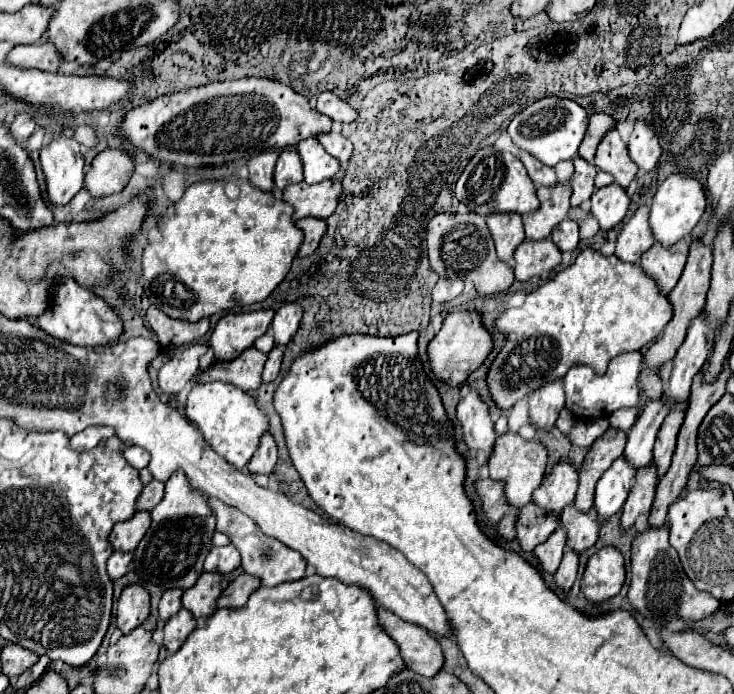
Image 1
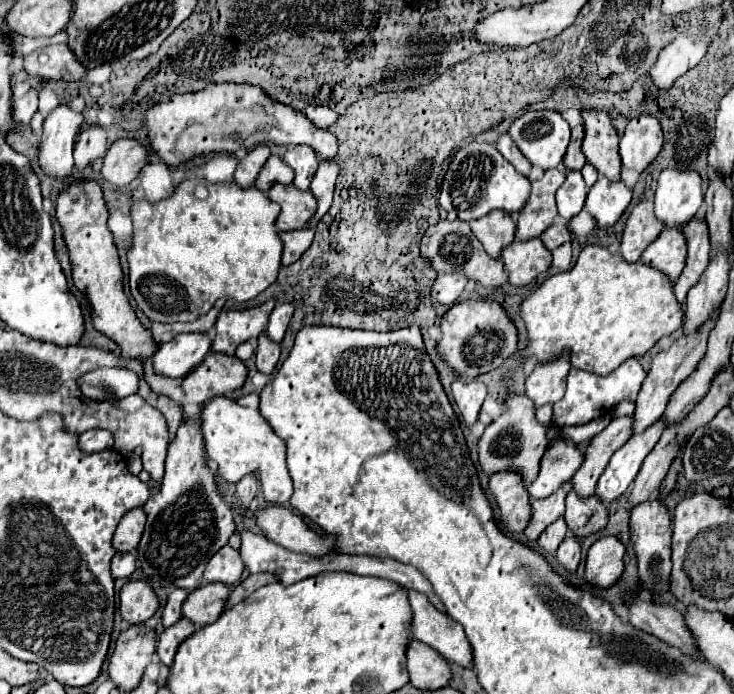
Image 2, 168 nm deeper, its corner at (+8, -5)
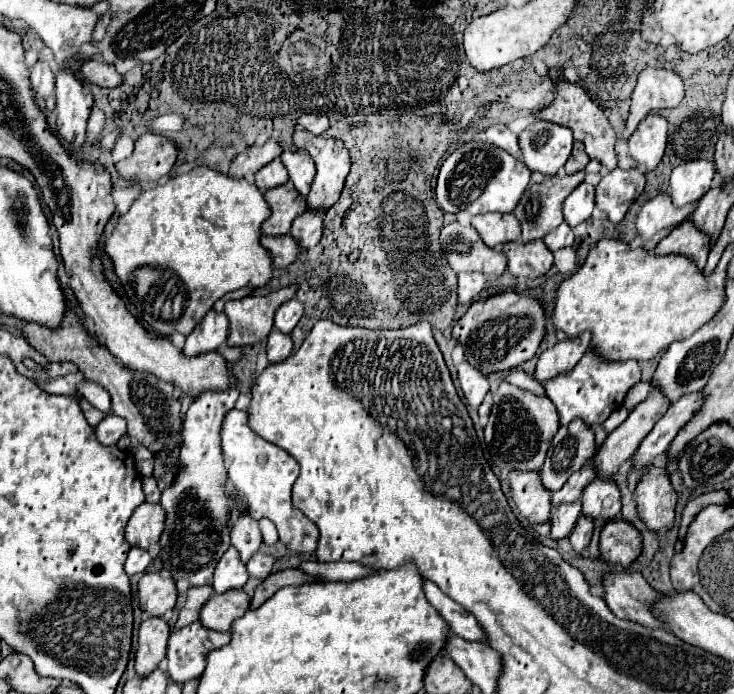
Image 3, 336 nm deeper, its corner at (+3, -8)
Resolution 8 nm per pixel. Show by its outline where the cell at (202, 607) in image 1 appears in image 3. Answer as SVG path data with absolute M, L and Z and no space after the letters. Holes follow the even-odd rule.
M228 590L224 594L214 594L212 600L208 600L200 610L200 622L210 630L226 632L236 618L244 616L248 606L250 596L244 590Z

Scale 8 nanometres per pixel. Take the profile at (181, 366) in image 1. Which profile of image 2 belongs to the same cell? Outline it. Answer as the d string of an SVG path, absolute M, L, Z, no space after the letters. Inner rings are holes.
M181 333L173 341L161 345L153 355L157 375L183 377L209 353L211 337L205 333Z

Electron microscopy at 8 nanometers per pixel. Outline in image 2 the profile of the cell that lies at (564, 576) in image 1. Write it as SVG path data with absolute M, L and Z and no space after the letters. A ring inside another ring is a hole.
M567 537L557 553L555 553L555 559L557 563L567 571L567 573L575 573L577 565L579 565L579 557L581 557L581 547L579 547L579 539L577 537Z

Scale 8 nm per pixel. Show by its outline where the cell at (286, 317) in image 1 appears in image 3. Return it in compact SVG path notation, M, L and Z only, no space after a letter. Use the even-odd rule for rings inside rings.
M292 298L278 308L278 312L274 316L274 326L280 332L290 334L294 330L294 326L298 324L298 320L302 318L302 314L304 314L304 304L298 298Z

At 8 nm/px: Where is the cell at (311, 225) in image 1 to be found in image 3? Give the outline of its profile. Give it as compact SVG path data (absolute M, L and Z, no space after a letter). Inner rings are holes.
M284 234L284 236L262 236L260 240L262 240L260 244L270 252L272 266L276 266L276 268L284 268L284 266L292 264L292 260L296 260L300 254L298 242L288 234Z

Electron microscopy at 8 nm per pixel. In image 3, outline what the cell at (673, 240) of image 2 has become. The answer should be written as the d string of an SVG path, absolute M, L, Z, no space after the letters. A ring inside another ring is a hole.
M686 220L678 224L666 238L662 238L654 252L656 254L678 252L696 260L698 268L704 268L710 252L710 244L708 244L708 236L704 236L704 232L700 232L700 228L692 224L692 220Z

